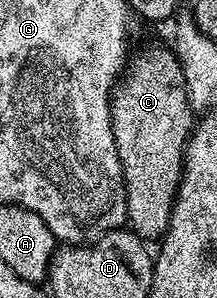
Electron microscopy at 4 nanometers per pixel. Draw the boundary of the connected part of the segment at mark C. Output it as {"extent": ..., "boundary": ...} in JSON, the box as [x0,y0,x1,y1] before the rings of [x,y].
{"extent":[111,47,193,241],"boundary":[[[147,47],[130,56],[121,78],[111,93],[111,124],[113,141],[117,145],[117,157],[123,170],[125,201],[127,202],[127,223],[144,241],[162,240],[171,221],[171,210],[175,204],[175,194],[183,176],[183,150],[193,130],[193,112],[189,105],[185,73],[177,61],[174,50],[167,47]]]}

